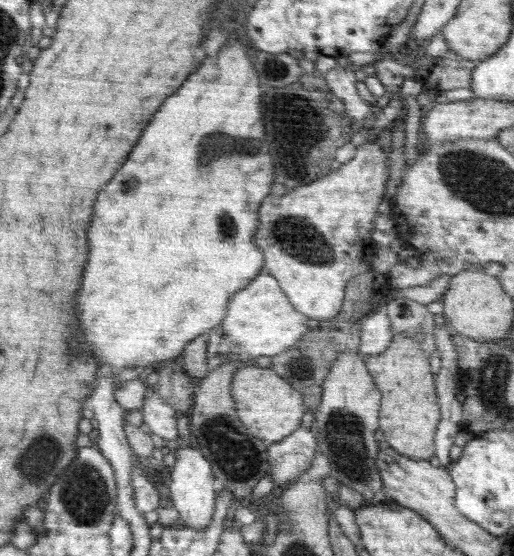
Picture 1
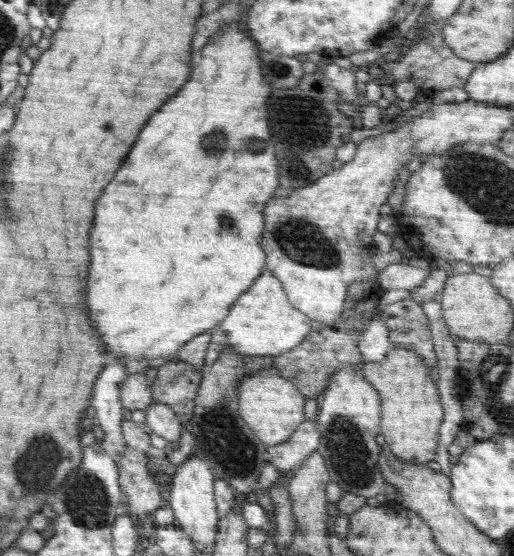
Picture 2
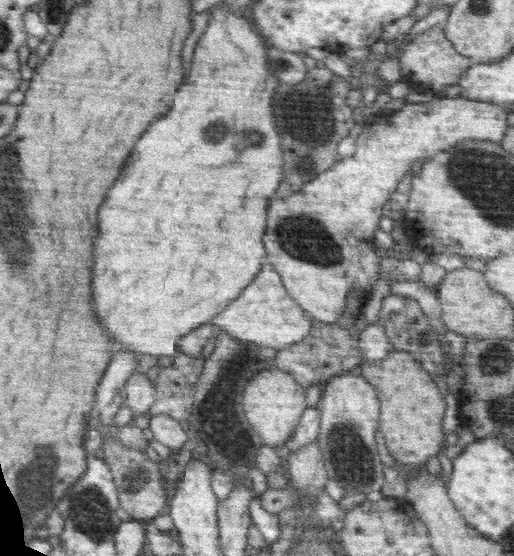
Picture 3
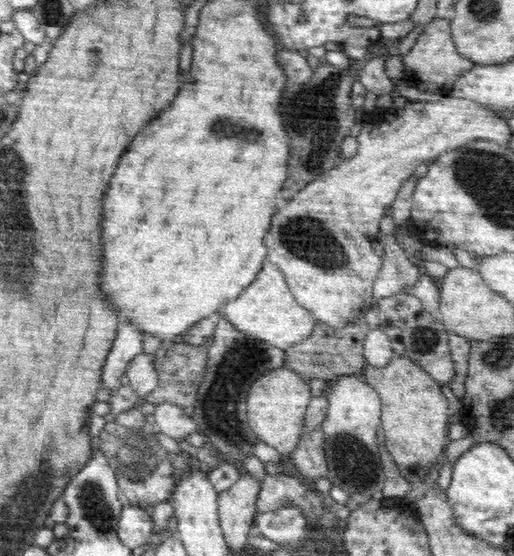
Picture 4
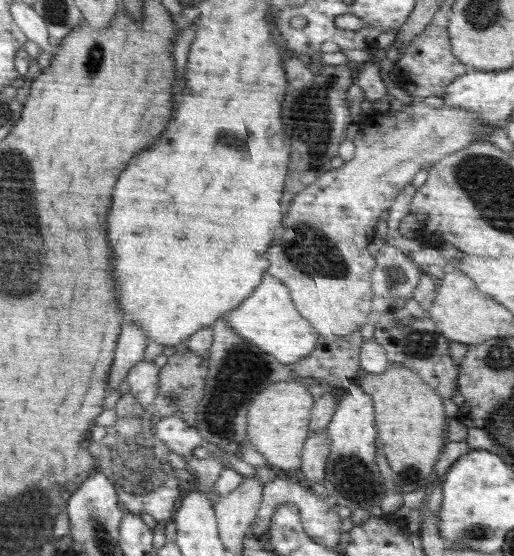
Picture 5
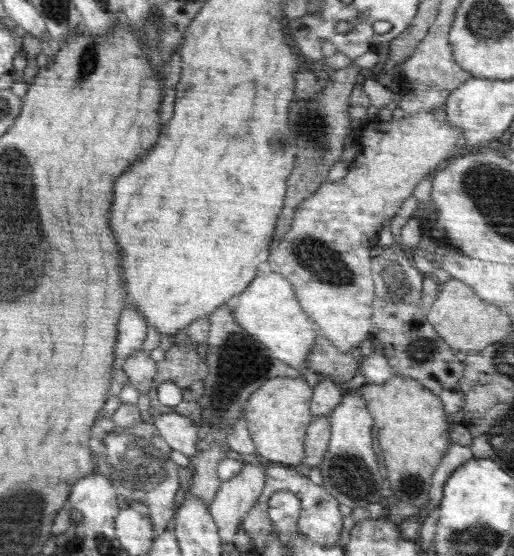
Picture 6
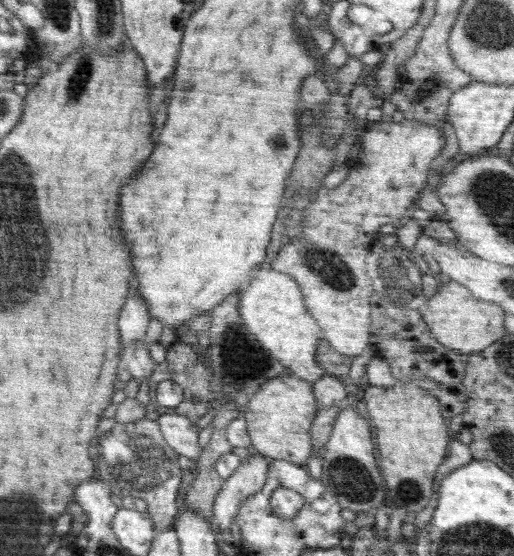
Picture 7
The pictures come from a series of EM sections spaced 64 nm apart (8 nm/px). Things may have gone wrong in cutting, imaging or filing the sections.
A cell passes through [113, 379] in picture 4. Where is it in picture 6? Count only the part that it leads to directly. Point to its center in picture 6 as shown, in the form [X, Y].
[133, 331]

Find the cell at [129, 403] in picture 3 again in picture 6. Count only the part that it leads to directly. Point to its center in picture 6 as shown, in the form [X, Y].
[141, 370]

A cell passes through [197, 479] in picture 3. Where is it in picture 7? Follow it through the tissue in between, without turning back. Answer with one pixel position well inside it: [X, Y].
[199, 549]

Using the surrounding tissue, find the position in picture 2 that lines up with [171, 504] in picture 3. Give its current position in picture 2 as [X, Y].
[171, 498]

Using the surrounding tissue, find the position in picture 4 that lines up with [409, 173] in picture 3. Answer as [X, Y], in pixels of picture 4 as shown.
[411, 172]

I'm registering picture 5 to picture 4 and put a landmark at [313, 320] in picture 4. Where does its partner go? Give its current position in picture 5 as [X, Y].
[313, 332]

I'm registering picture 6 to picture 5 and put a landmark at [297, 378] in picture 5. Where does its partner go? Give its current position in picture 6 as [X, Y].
[295, 373]

